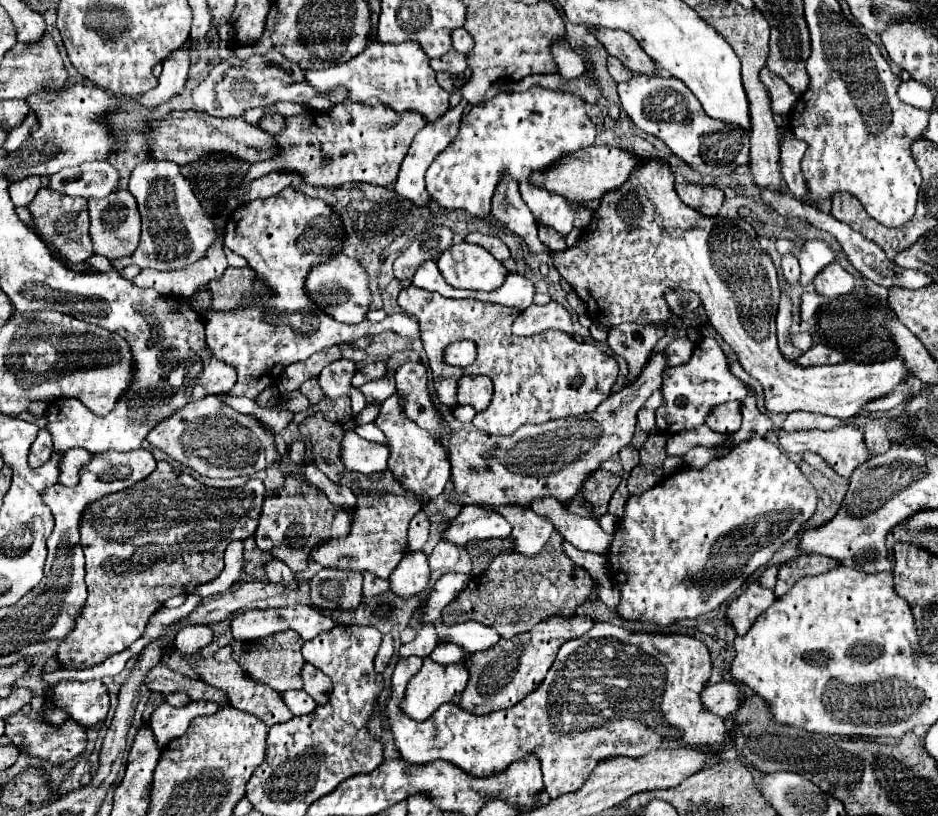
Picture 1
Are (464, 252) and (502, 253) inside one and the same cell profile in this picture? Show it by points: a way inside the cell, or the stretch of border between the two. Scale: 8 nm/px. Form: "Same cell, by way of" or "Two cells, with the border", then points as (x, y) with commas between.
Two cells, with the border (464, 240), (467, 243), (480, 245), (489, 251), (497, 261), (502, 262)

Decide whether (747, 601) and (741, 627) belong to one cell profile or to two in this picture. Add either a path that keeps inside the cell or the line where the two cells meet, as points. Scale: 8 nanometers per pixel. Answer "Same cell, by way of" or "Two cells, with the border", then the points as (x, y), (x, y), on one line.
Same cell, by way of (744, 614)

